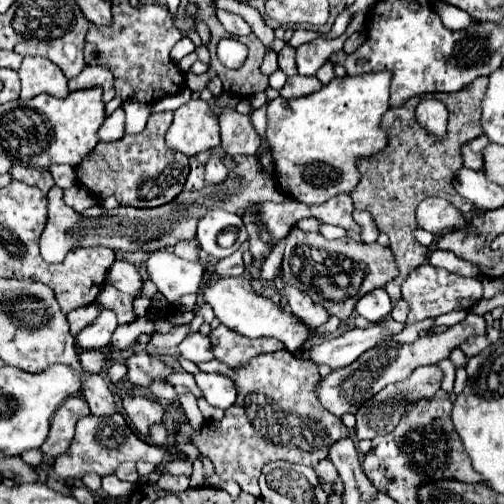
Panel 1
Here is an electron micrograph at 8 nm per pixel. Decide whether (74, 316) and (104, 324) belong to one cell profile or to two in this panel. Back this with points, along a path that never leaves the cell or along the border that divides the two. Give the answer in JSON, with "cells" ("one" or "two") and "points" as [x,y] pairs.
{"cells":"two","points":[[74,336],[77,333],[79,333],[81,329],[84,329],[87,325],[90,325],[98,317],[99,313]]}

